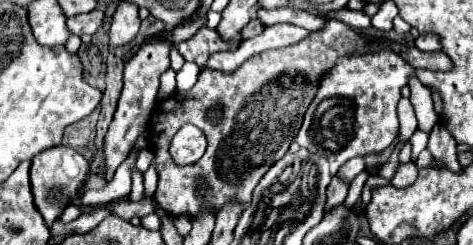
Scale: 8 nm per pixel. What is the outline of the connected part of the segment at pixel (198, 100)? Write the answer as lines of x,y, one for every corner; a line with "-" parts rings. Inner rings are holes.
336,19
328,21
322,31
312,33
312,37
308,37
308,41
300,41
300,45
264,51
264,53
258,53
258,55
246,59
234,73
220,73
220,71
204,69
198,77
198,83
190,91
172,93
168,99
164,99
156,105
156,109
150,117
150,133
152,133
150,145
156,143
154,161
156,161
156,169
160,175
158,191
154,195
156,201
174,217
178,217
178,215
192,217
192,213
196,213
196,209
200,209
200,205
204,205
196,197
196,177
208,177
208,181
212,181
212,189
208,189
208,201
212,201
212,205
216,205
216,209
220,209
220,205
224,205
224,201
228,201
228,197
240,197
240,201
248,203
248,197
252,195
256,181
260,181
260,177
264,177
264,173
272,167
272,163
276,163
276,157
282,157
288,151
290,143
296,139
296,133
298,133
302,119
304,119
304,113
306,113
308,105
312,103
312,99
316,97
316,91
320,87
320,79
336,65
336,61
340,57
348,57
348,55
356,55
356,53
368,53
370,43
384,45
384,47
396,51
404,61
408,61
416,69
430,69
430,71
450,71
452,69
450,57
442,51
424,53
416,47
408,49
408,47
404,47
398,41
388,39
388,37
368,39
368,37
356,33
354,29
350,29
348,25
344,25
342,21
336,21
-
216,105
222,105
222,119
216,125
212,125
210,121
206,121
206,111
216,107
-
186,123
192,123
204,131
204,135
208,139
208,149
206,149
204,157
198,159
196,163
176,165
168,153
168,145
170,145
174,133

